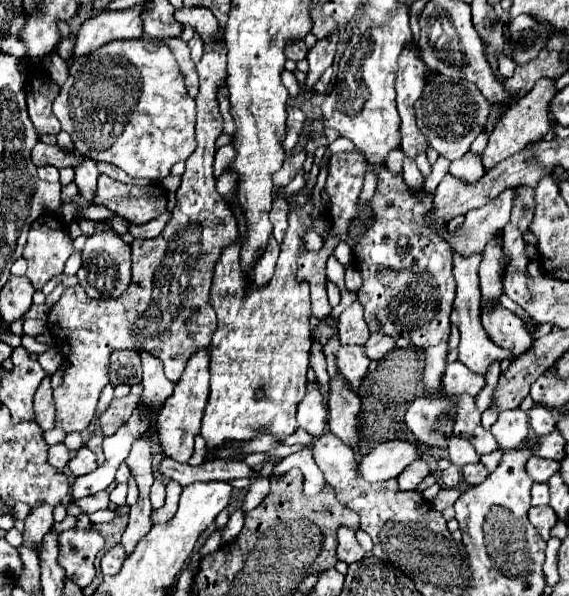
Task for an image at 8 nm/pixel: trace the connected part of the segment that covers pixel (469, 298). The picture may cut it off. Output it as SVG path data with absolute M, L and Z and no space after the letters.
M454 255L454 277L456 277L456 299L454 299L454 313L452 313L452 323L460 331L460 345L458 345L458 361L466 365L472 373L486 375L490 365L494 361L512 361L514 355L508 349L498 347L496 343L490 341L486 331L482 329L480 323L480 289L478 289L478 265L480 265L480 255L474 257L458 257Z

